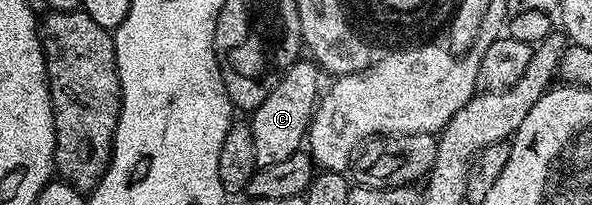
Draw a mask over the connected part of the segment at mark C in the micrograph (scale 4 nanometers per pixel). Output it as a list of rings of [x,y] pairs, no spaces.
[[[311,59],[297,60],[282,74],[278,86],[274,86],[270,94],[266,94],[266,102],[262,102],[251,113],[257,168],[276,165],[301,151],[308,134],[308,124],[312,121],[312,113],[316,111],[318,93],[321,91],[320,76],[322,77],[321,69]]]

